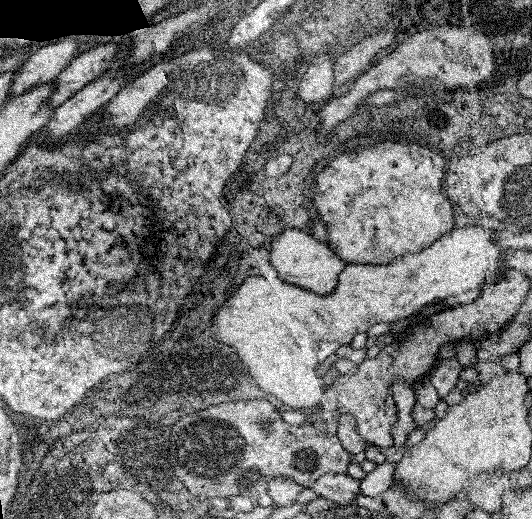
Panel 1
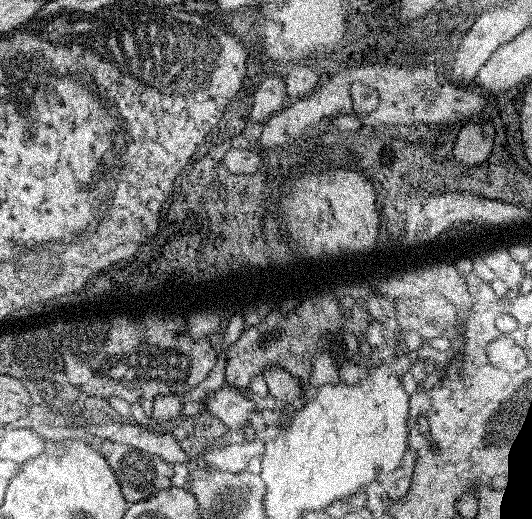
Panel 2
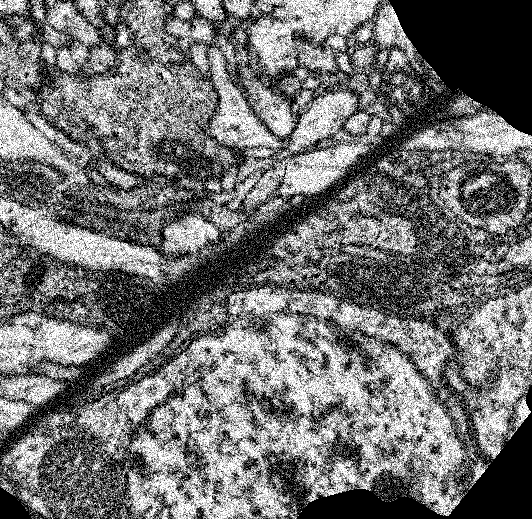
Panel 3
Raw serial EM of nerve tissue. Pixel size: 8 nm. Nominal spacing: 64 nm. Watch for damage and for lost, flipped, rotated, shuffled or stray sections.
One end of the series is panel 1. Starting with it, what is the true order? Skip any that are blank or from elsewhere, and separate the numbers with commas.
1, 2, 3

